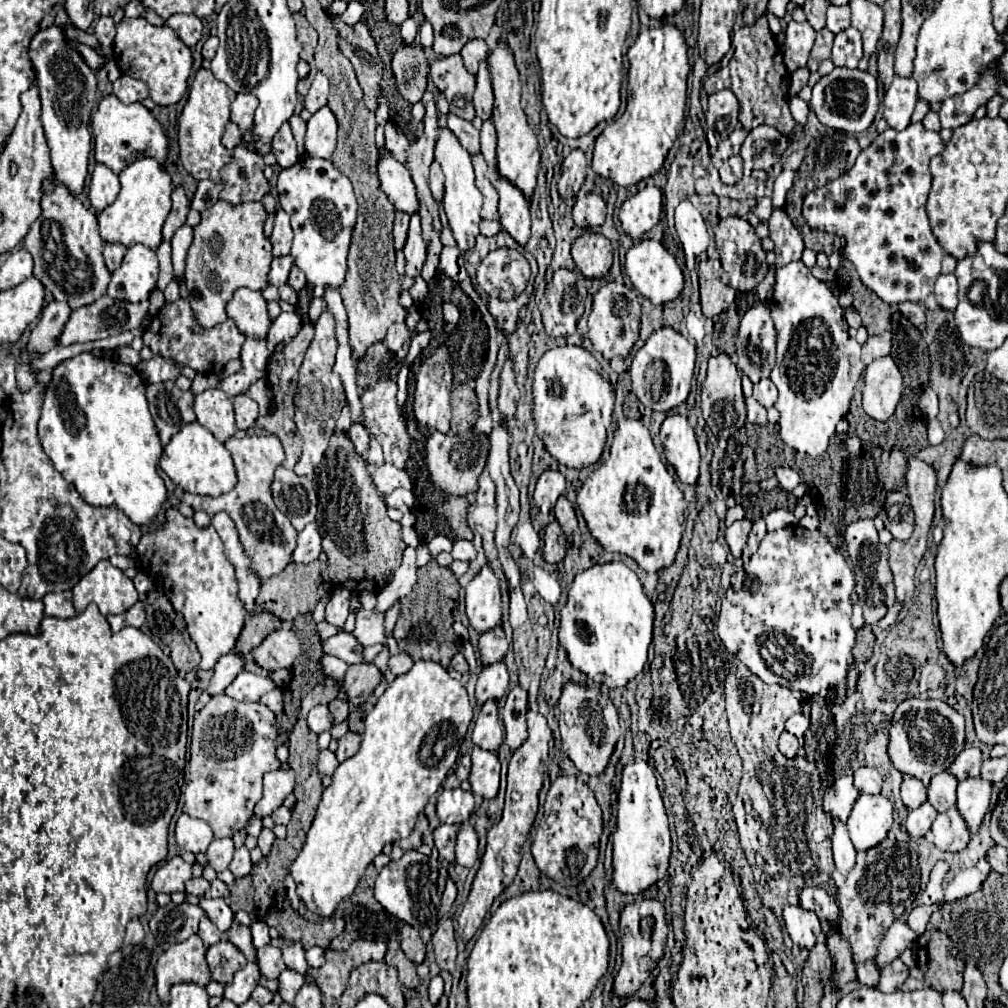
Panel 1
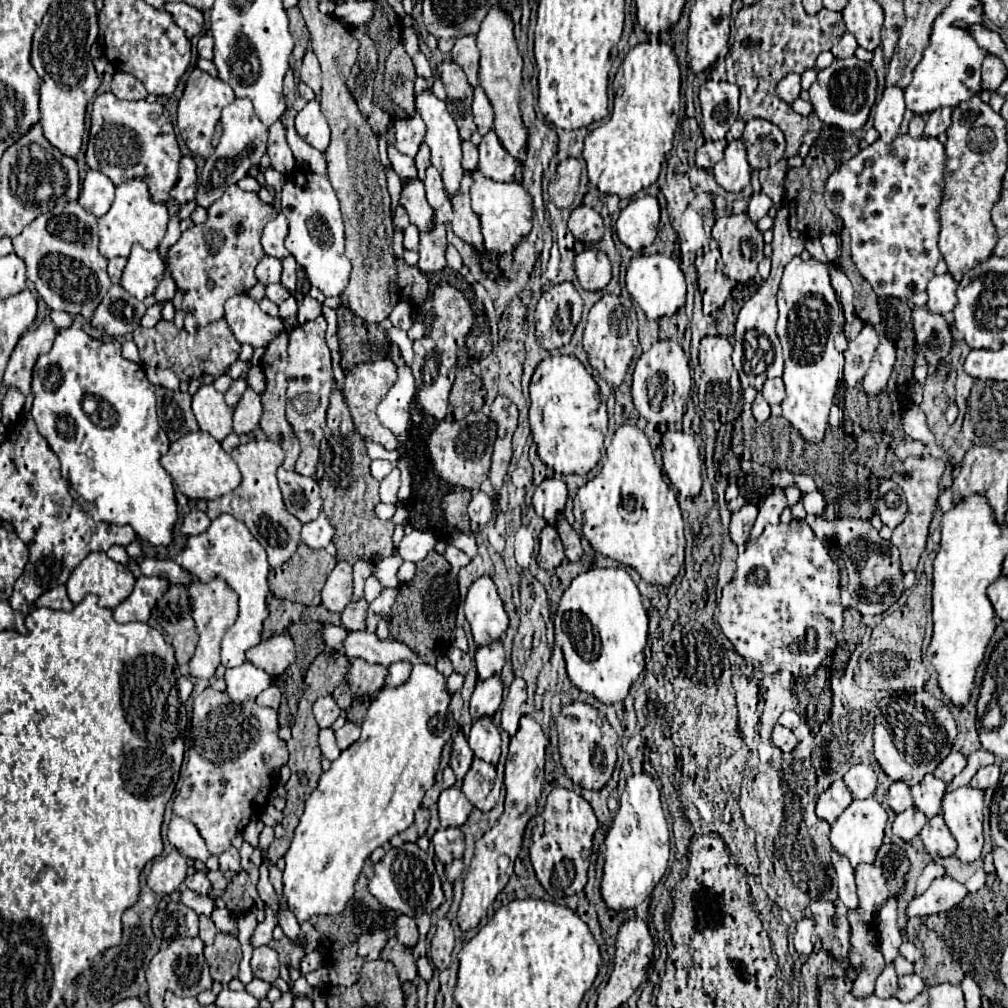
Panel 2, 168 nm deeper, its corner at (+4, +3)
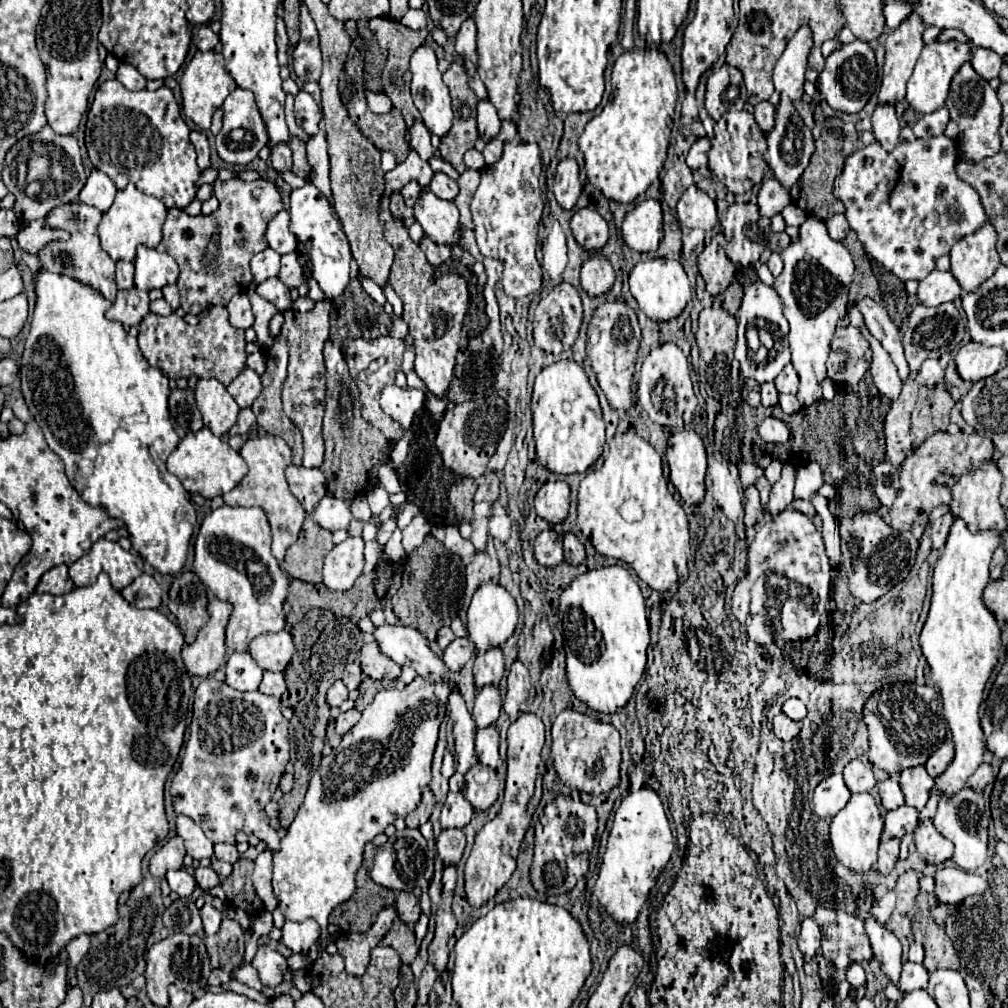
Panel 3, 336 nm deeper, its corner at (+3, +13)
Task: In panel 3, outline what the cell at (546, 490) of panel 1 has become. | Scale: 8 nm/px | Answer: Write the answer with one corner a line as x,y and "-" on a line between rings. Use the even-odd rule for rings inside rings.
554,480
546,482
534,500
536,514
550,522
550,524
560,524
568,516
568,506
570,506
570,488
564,480

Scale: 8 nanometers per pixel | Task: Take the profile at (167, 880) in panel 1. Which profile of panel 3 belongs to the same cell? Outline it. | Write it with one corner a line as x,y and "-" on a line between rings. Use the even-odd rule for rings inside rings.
174,836
150,858
150,872
156,878
164,878
164,872
180,870
182,860
184,860
184,840
180,836

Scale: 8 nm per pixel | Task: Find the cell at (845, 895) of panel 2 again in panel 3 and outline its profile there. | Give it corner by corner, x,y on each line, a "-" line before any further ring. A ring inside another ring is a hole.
862,898
858,900
858,912
860,912
860,918
864,920
866,934
870,936
874,956
880,962
880,970
886,974
888,982
898,984
900,970
902,970
902,958
900,958
902,944
900,944
900,940
892,932
888,932
884,926
876,924
876,920
868,914
868,908

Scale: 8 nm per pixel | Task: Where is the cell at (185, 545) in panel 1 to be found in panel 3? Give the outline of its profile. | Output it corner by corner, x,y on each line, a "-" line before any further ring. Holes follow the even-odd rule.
208,596
210,620
198,632
192,644
182,648
182,660
190,676
210,676
224,664
224,630
232,612
232,604

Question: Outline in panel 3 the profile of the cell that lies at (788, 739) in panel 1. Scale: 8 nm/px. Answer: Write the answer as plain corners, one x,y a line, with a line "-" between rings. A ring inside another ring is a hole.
778,714
778,716
774,718
774,734
776,734
780,740
790,742
792,738
798,736
798,732
800,732
798,724
796,724
794,720
790,720
786,714

